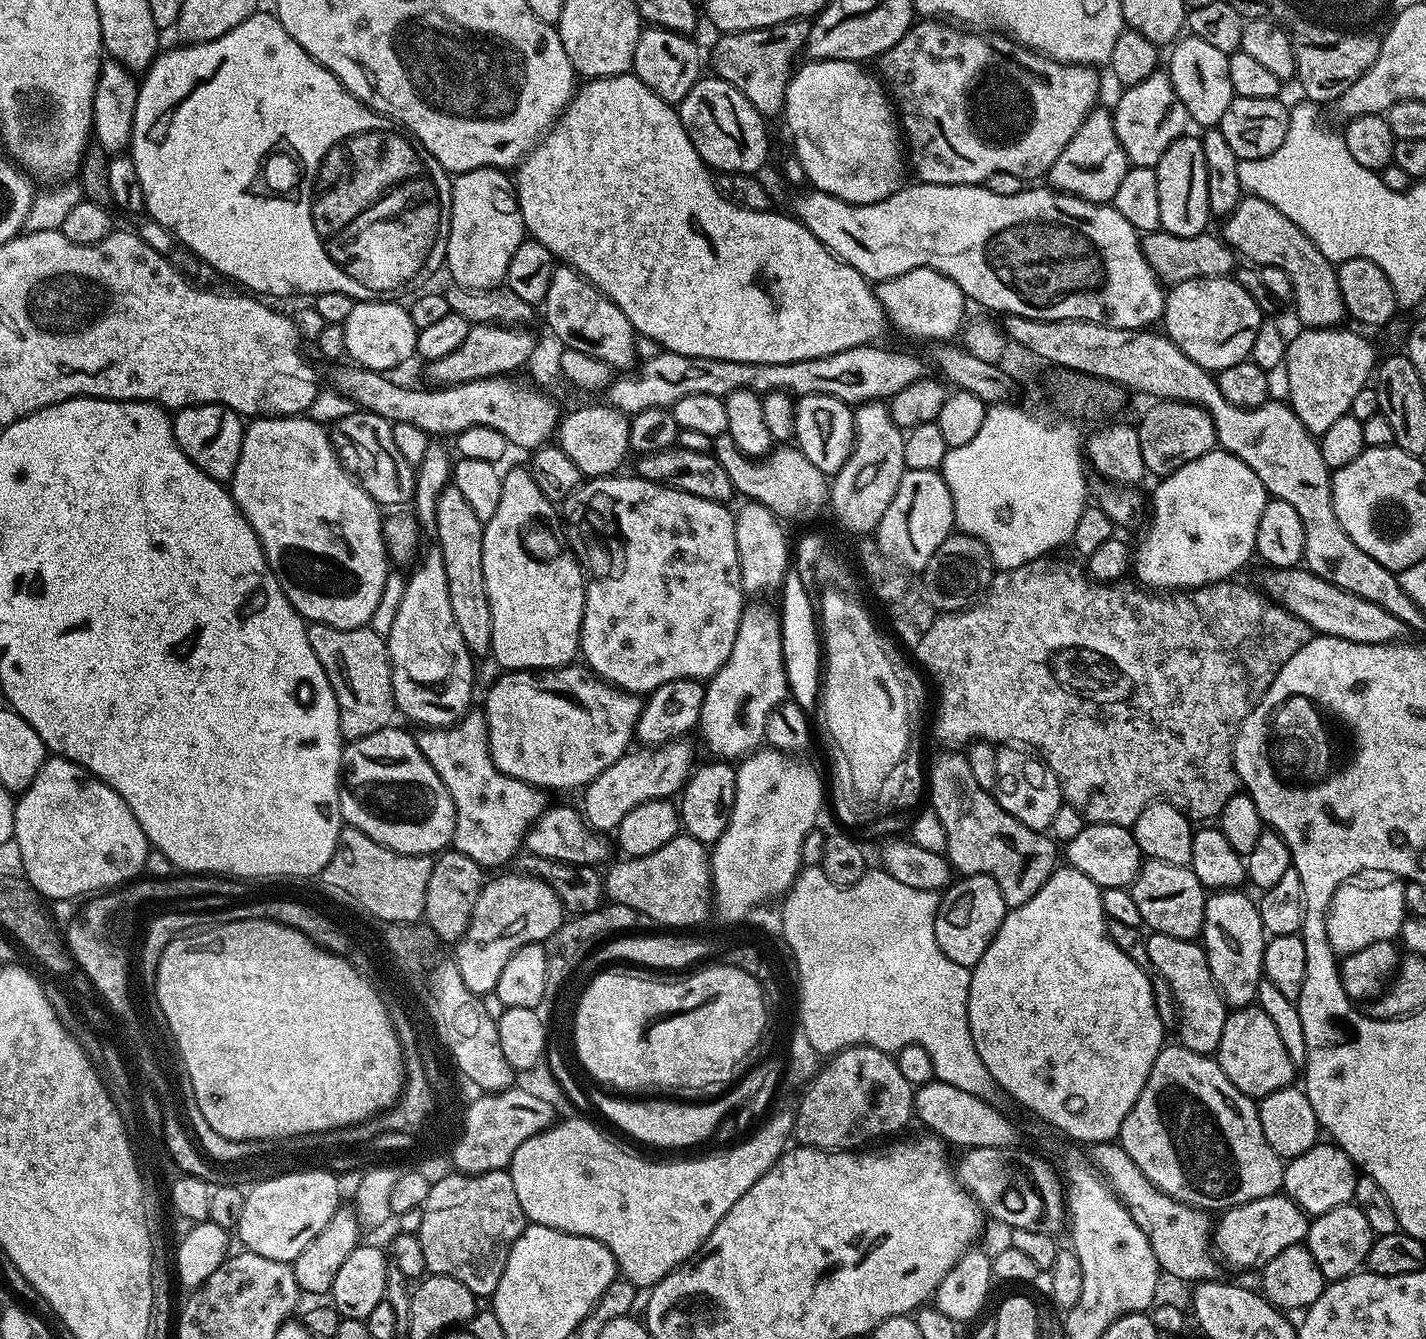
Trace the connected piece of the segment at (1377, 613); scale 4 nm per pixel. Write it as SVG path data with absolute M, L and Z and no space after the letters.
M1299 567L1281 568L1269 573L1263 587L1273 597L1279 598L1288 611L1306 621L1317 633L1341 636L1344 640L1359 644L1386 644L1401 639L1396 633L1396 624L1400 620L1379 608L1377 604L1371 604L1369 600L1363 600L1349 592L1343 592L1341 588L1335 588L1333 584L1327 584L1322 578Z

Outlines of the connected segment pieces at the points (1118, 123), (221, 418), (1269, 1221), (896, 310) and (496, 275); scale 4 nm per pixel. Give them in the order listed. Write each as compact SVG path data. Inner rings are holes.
M1156 70L1146 79L1138 84L1127 87L1116 108L1113 109L1113 120L1115 122L1115 136L1119 140L1124 152L1128 156L1128 161L1135 167L1155 167L1161 160L1162 154L1169 149L1178 137L1185 135L1187 124L1190 124L1188 111L1182 106L1181 100L1178 98L1169 82L1167 73Z
M193 402L179 409L172 420L172 432L184 452L217 478L231 477L236 469L242 454L245 427L241 413L217 402Z
M1284 1194L1267 1202L1250 1200L1247 1204L1232 1206L1229 1209L1221 1218L1216 1232L1214 1228L1214 1248L1224 1255L1226 1263L1233 1264L1236 1268L1259 1269L1282 1250L1303 1241L1310 1227L1310 1220L1304 1209L1295 1199L1287 1200Z
M915 268L901 276L895 276L893 280L882 280L875 285L876 296L880 299L887 319L904 336L913 336L916 340L936 340L932 342L948 342L952 336L965 327L964 304L966 297L964 291L959 288L949 276L943 276L941 272L935 272L933 268Z
M491 166L475 168L469 172L461 172L452 184L452 213L446 216L446 240L448 245L444 252L448 255L448 272L455 283L467 290L492 290L505 283L510 258L518 250L518 246L526 239L524 215L520 212L520 202L514 191L514 184L507 180L501 169Z

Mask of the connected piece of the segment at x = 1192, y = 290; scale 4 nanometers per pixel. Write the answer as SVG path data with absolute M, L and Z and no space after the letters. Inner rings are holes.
M1231 275L1186 279L1173 283L1164 297L1162 324L1164 323L1163 331L1168 339L1177 344L1182 354L1186 354L1186 358L1213 374L1219 374L1223 368L1229 368L1251 357L1254 338L1262 323L1260 308L1256 305L1255 298L1238 281L1232 279Z

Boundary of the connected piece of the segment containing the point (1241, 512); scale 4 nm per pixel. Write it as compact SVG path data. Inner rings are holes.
M1213 450L1183 461L1159 483L1152 496L1152 525L1148 528L1148 537L1134 552L1134 572L1136 568L1136 576L1145 589L1200 590L1205 586L1216 586L1232 578L1228 576L1242 571L1252 556L1254 560L1258 522L1270 497L1258 474L1254 474L1238 457L1223 450Z

